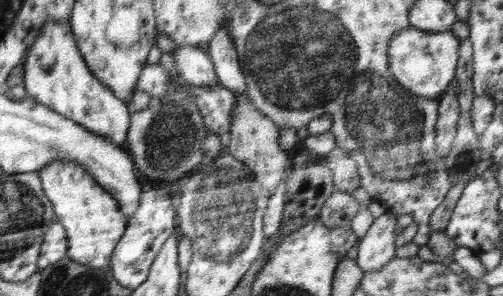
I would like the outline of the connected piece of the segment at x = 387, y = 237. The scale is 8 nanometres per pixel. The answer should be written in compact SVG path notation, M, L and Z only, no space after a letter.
M385 213L373 220L370 230L359 241L356 265L365 273L381 270L395 254L397 217Z

